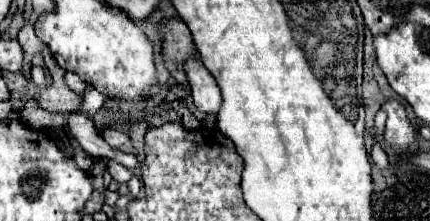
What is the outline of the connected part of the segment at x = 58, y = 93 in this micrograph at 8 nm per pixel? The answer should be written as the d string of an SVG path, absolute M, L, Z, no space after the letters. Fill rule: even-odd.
M44 44L42 48L42 58L44 58L44 64L48 68L48 72L52 74L54 82L52 86L48 88L42 88L40 92L40 106L44 110L50 110L50 112L70 112L70 110L78 110L80 102L82 102L82 96L78 96L76 92L72 92L66 84L64 84L64 70L56 64L54 56L50 54L50 48Z

